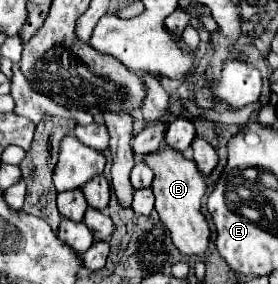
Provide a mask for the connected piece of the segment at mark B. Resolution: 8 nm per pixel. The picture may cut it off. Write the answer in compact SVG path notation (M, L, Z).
M167 147L163 151L155 151L145 157L147 165L155 173L153 179L153 193L155 193L155 209L161 217L161 223L169 229L171 239L175 247L185 255L185 257L197 257L209 249L209 237L211 229L201 213L201 201L207 191L205 177L199 173L197 165L187 159L183 153Z

